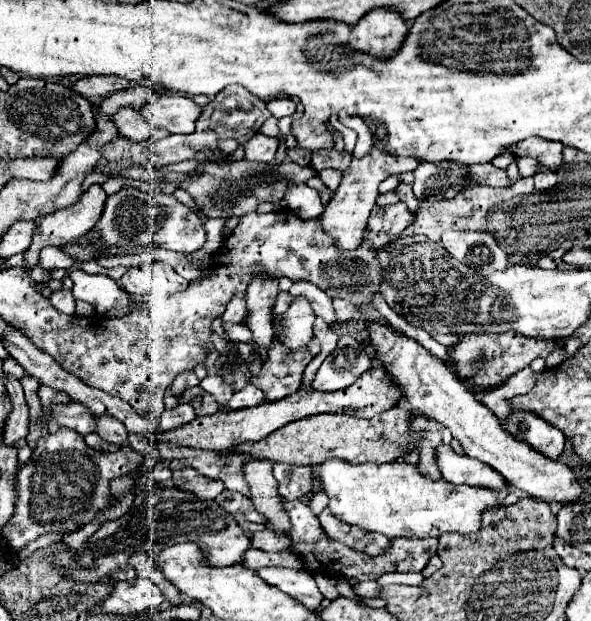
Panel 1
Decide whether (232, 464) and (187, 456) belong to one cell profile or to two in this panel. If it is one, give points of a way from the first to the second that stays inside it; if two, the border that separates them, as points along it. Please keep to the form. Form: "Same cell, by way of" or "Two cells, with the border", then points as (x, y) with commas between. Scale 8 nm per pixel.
Same cell, by way of (210, 459)

